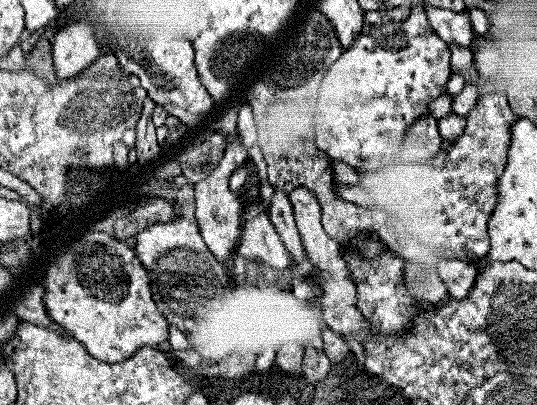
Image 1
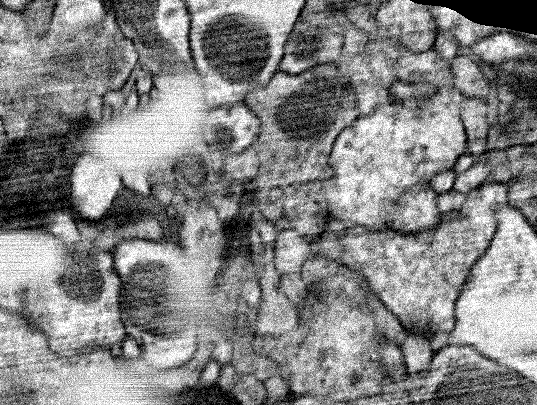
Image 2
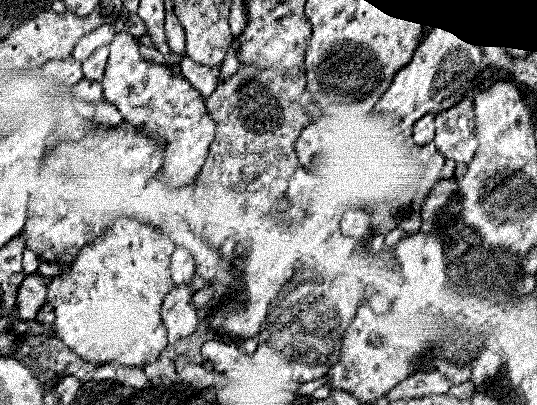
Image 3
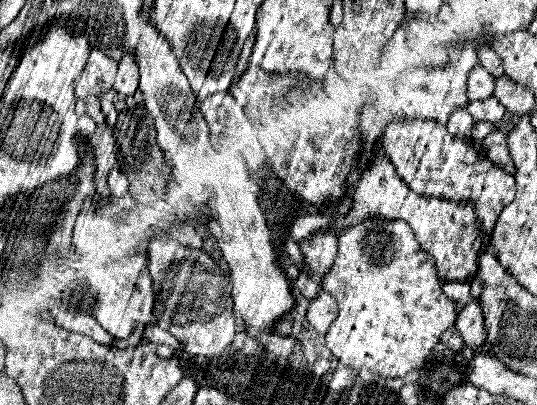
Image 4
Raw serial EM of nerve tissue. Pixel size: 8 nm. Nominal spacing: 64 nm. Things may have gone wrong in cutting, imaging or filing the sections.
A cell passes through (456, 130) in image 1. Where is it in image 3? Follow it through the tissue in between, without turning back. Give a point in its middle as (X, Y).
(68, 126)

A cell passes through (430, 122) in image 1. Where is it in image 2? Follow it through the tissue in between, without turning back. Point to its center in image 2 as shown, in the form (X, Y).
(417, 210)

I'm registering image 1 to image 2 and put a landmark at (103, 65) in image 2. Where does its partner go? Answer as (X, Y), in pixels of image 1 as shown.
(116, 108)

